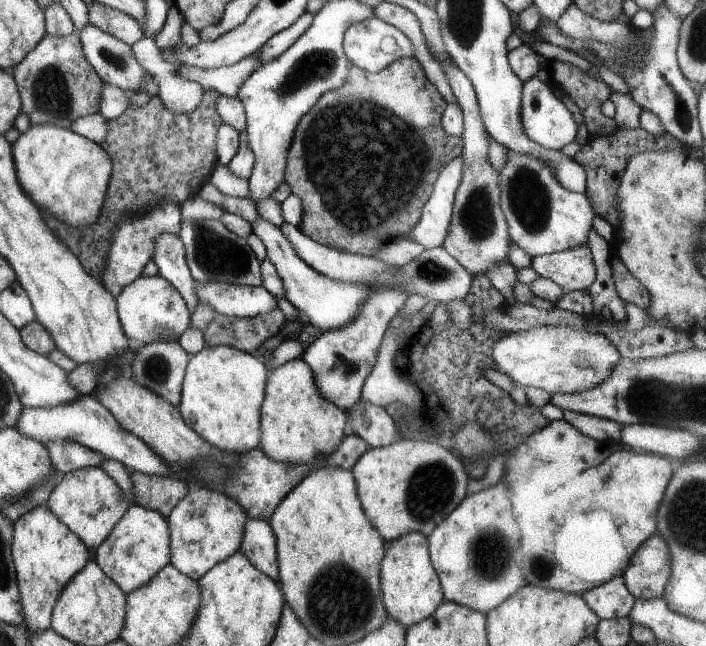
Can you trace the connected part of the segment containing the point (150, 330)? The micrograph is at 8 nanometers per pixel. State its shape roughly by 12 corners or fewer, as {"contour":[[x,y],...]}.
{"contour":[[140,275],[116,297],[122,330],[178,341],[191,312],[162,276]]}

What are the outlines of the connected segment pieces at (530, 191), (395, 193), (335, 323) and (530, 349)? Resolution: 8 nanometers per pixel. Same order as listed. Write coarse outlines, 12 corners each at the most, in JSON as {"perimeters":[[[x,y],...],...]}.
{"perimeters":[[[534,154],[498,170],[511,240],[530,256],[588,244],[596,210]],[[415,58],[350,66],[292,137],[299,229],[374,257],[462,155]],[[251,223],[288,302],[322,332],[356,320],[368,288],[310,268],[282,231]],[[510,331],[491,346],[524,389],[586,392],[620,362],[603,333]]]}

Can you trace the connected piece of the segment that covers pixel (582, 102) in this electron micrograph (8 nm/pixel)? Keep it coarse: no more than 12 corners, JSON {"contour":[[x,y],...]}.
{"contour":[[551,61],[552,82],[579,105],[589,136],[616,120],[602,104],[612,90],[572,64]]}

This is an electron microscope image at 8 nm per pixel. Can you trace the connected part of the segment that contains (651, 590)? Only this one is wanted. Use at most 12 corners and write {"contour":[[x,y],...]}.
{"contour":[[653,534],[623,577],[636,599],[662,598],[670,550]]}

